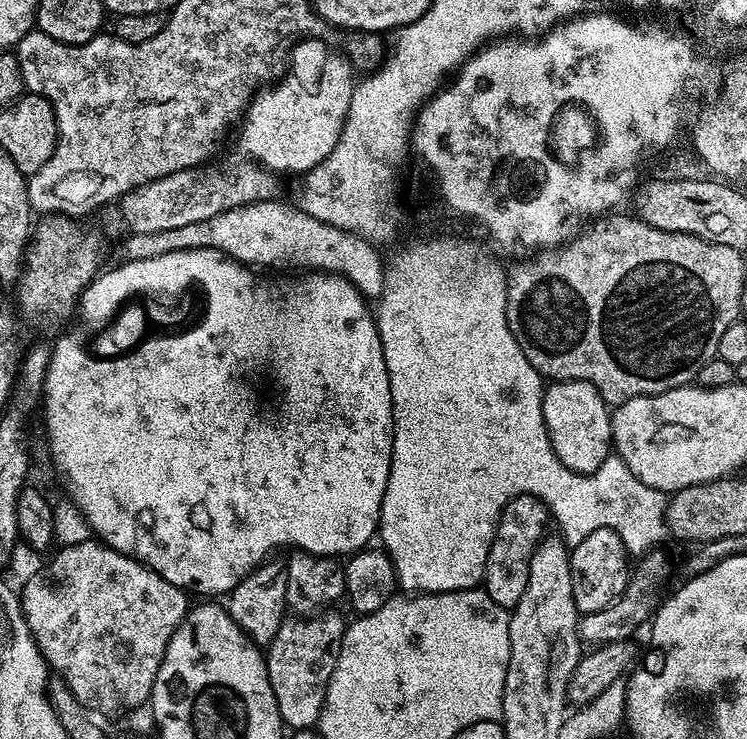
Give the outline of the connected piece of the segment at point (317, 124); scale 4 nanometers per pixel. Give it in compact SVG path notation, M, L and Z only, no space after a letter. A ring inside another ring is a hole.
M301 39L293 47L290 67L283 79L257 92L242 116L244 148L248 151L245 153L271 171L282 174L283 172L303 174L322 163L334 150L344 129L344 121L348 119L348 107L354 87L353 65L347 55L339 56L330 45L323 44L320 40L308 39Z

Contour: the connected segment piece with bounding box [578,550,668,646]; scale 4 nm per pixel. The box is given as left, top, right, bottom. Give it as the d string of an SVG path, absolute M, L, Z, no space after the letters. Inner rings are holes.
M652 550L643 557L640 565L635 565L624 593L613 604L601 612L585 612L579 617L578 631L581 641L589 645L599 646L627 640L635 637L640 627L651 621L658 605L661 603L660 591L664 588L664 579L668 576L668 560L660 550ZM645 559L645 560L644 560Z

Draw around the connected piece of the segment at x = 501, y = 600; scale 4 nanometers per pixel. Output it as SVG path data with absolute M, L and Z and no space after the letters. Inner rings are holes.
M516 496L500 512L500 520L496 523L496 537L492 539L482 581L483 591L487 592L491 600L498 602L498 606L511 610L516 607L516 603L522 598L522 594L526 590L526 582L528 581L530 558L541 540L545 539L546 532L544 532L544 527L547 524L550 524L548 507L536 496Z

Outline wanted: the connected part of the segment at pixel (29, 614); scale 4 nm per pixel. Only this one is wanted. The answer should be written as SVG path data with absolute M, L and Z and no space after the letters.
M88 539L81 544L74 546L63 546L59 549L60 553L49 562L45 568L40 568L24 584L24 592L19 593L20 606L24 609L24 617L28 623L28 629L32 632L36 644L40 647L44 661L48 663L49 669L55 675L64 679L64 685L84 704L89 710L101 708L104 712L112 712L115 708L120 708L125 704L128 708L136 708L139 704L147 705L152 695L152 687L156 681L158 670L162 666L162 658L166 654L166 646L170 638L176 633L176 628L184 621L184 616L190 607L189 593L178 589L146 564L139 564L138 561L130 556L124 556L120 552L114 551L103 542L95 539Z

